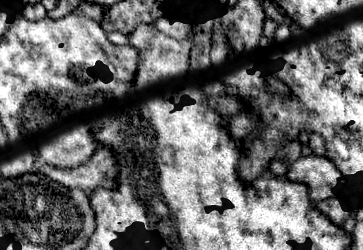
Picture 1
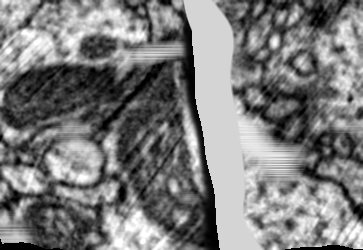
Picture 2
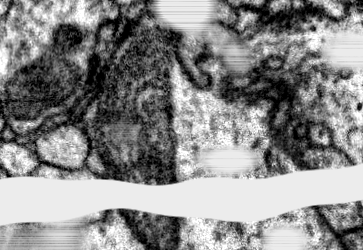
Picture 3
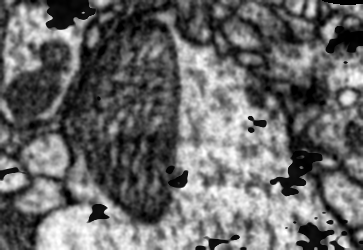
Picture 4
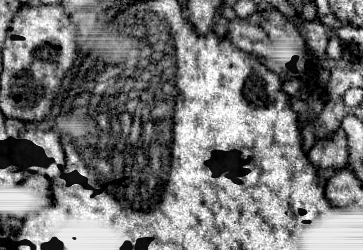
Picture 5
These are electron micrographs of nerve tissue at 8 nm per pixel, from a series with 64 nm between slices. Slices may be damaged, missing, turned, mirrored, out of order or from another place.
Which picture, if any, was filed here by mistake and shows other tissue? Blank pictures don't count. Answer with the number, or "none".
none

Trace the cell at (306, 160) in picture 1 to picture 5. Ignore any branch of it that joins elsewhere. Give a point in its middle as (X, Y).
(343, 190)

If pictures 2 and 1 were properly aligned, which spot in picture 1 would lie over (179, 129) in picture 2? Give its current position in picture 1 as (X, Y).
(153, 109)

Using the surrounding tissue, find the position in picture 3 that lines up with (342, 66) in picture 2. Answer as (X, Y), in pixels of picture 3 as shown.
(309, 60)

